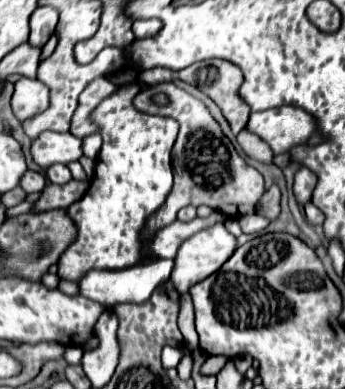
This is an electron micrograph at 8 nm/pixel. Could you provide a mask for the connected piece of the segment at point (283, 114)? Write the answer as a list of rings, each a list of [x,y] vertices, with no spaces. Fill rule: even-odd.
[[[286,105],[252,113],[246,129],[264,139],[272,147],[274,155],[280,155],[288,153],[292,147],[304,145],[318,131],[318,123],[304,109]]]

